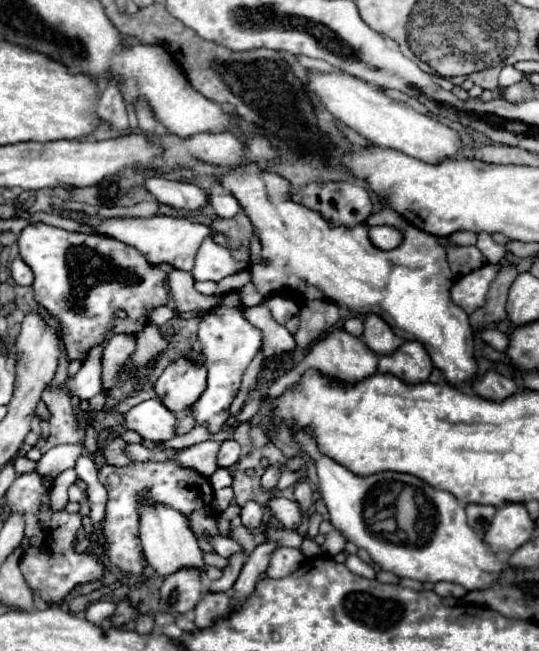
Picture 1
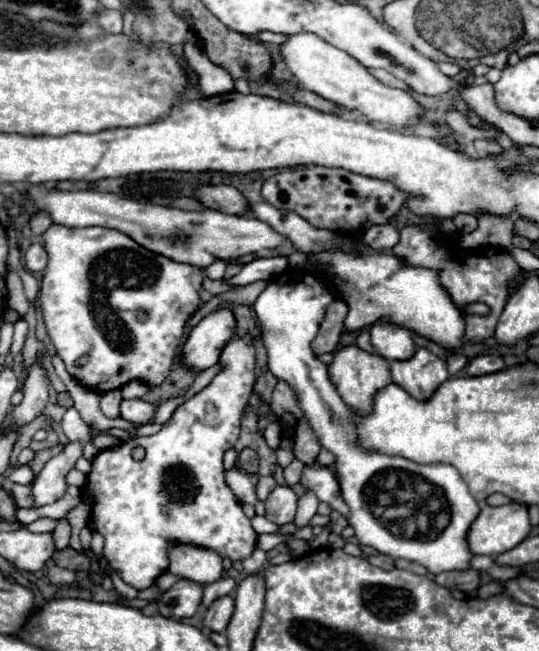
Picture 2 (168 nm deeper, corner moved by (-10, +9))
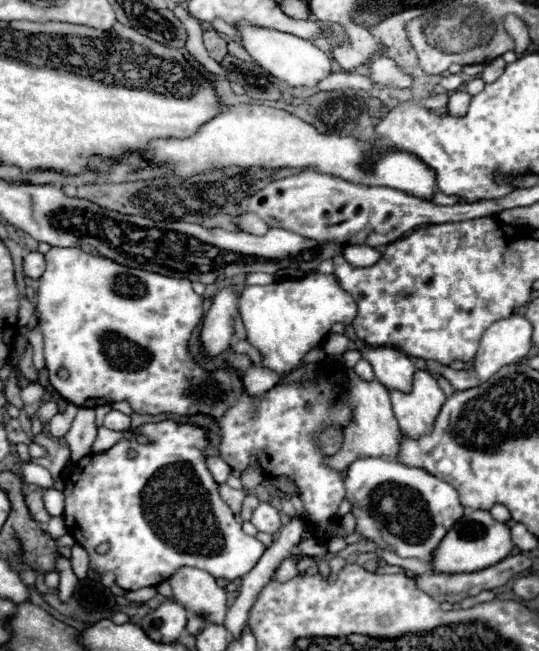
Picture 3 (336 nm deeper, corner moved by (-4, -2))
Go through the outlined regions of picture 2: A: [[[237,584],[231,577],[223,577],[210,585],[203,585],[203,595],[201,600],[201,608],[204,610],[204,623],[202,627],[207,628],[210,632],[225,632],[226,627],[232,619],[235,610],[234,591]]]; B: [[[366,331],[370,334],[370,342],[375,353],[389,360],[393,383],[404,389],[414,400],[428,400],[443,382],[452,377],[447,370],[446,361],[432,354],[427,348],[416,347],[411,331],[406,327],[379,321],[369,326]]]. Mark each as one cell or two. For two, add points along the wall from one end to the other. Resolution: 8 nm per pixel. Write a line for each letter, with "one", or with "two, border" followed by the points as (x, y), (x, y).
A: two, border (233, 595), (228, 594), (218, 597), (204, 610)
B: two, border (417, 347), (414, 353), (407, 359), (392, 360), (390, 362)

